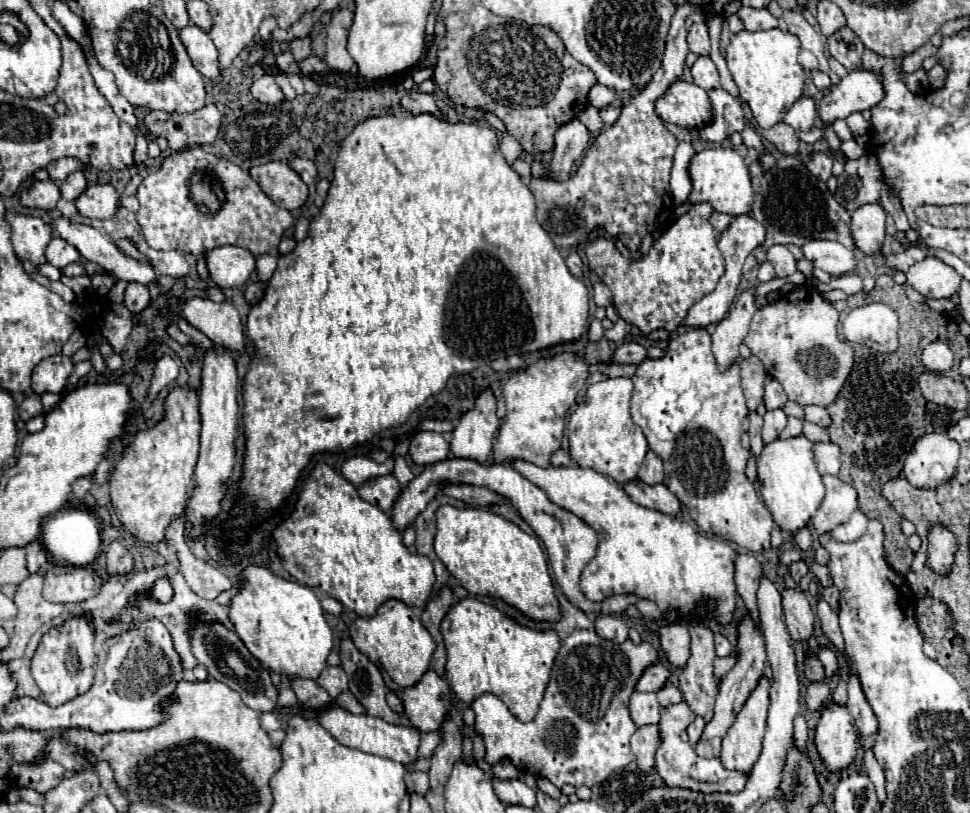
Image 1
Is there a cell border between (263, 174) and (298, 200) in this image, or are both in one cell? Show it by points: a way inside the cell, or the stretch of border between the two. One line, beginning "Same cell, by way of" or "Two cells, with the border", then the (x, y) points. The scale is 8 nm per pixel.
Same cell, by way of (285, 196)

